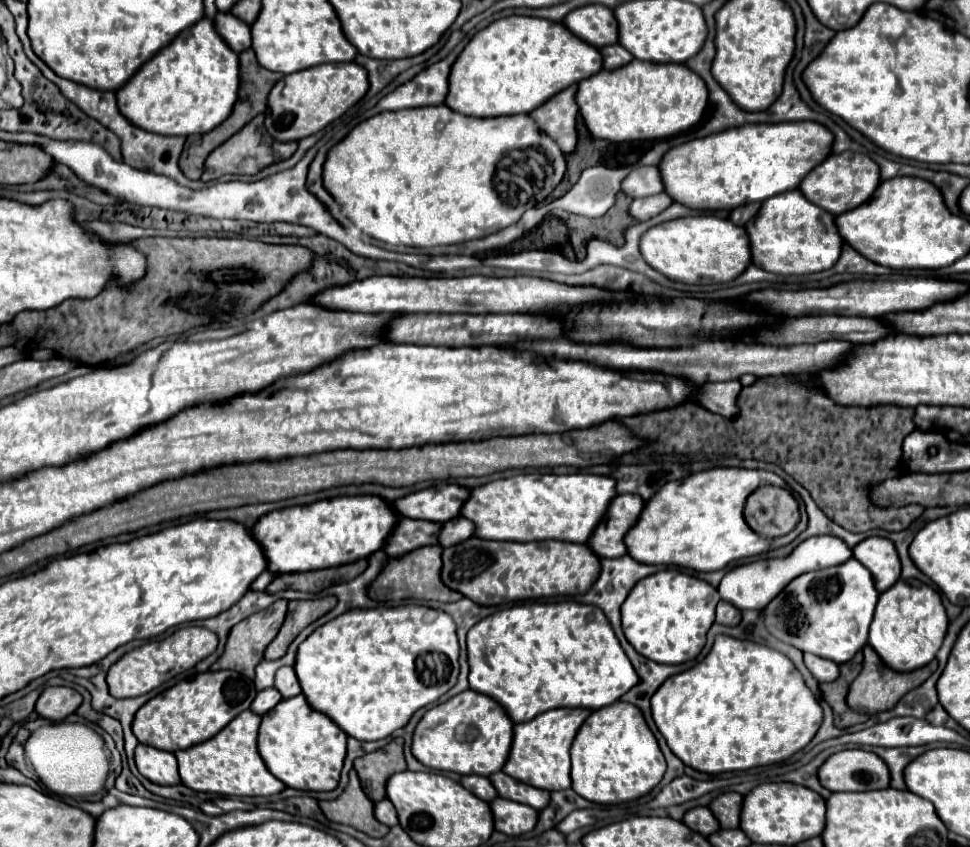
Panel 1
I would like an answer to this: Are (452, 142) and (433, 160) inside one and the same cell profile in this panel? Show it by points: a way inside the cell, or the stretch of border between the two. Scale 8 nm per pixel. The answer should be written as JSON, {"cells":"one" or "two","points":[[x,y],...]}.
{"cells":"one","points":[[443,152]]}

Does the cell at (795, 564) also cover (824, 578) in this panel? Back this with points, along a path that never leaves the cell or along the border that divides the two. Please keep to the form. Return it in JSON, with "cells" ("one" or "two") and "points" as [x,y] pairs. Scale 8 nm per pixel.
{"cells":"two","points":[[762,610],[795,577],[809,571],[818,571],[819,569],[826,569],[827,567],[837,565]]}

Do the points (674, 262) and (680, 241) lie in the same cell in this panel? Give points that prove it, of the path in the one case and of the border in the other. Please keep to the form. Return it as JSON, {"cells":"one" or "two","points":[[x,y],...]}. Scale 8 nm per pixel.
{"cells":"one","points":[[676,252]]}

